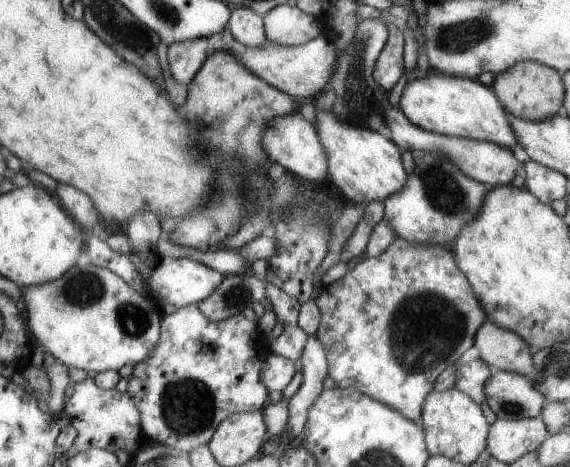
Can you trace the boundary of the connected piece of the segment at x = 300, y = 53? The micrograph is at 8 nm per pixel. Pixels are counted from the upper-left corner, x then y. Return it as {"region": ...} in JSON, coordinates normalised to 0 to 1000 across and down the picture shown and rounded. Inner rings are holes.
{"region":[[[400,54],[393,60],[388,86],[384,86],[384,103],[367,103],[363,111],[367,118],[377,116],[381,107],[395,107],[395,111],[409,116],[412,128],[423,133],[437,154],[444,154],[447,163],[465,171],[468,182],[479,184],[514,212],[540,210],[563,197],[574,184],[577,167],[584,163],[593,116],[582,90],[567,73],[526,99],[472,92],[458,103],[433,103],[411,86]]]}

